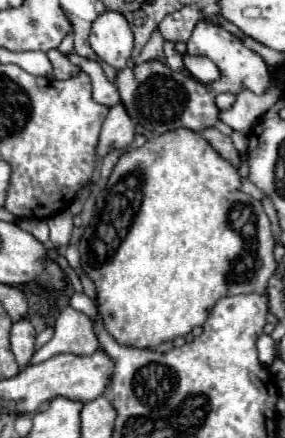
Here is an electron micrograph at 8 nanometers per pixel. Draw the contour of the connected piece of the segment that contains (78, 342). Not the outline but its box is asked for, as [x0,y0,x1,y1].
[32,306,98,364]

